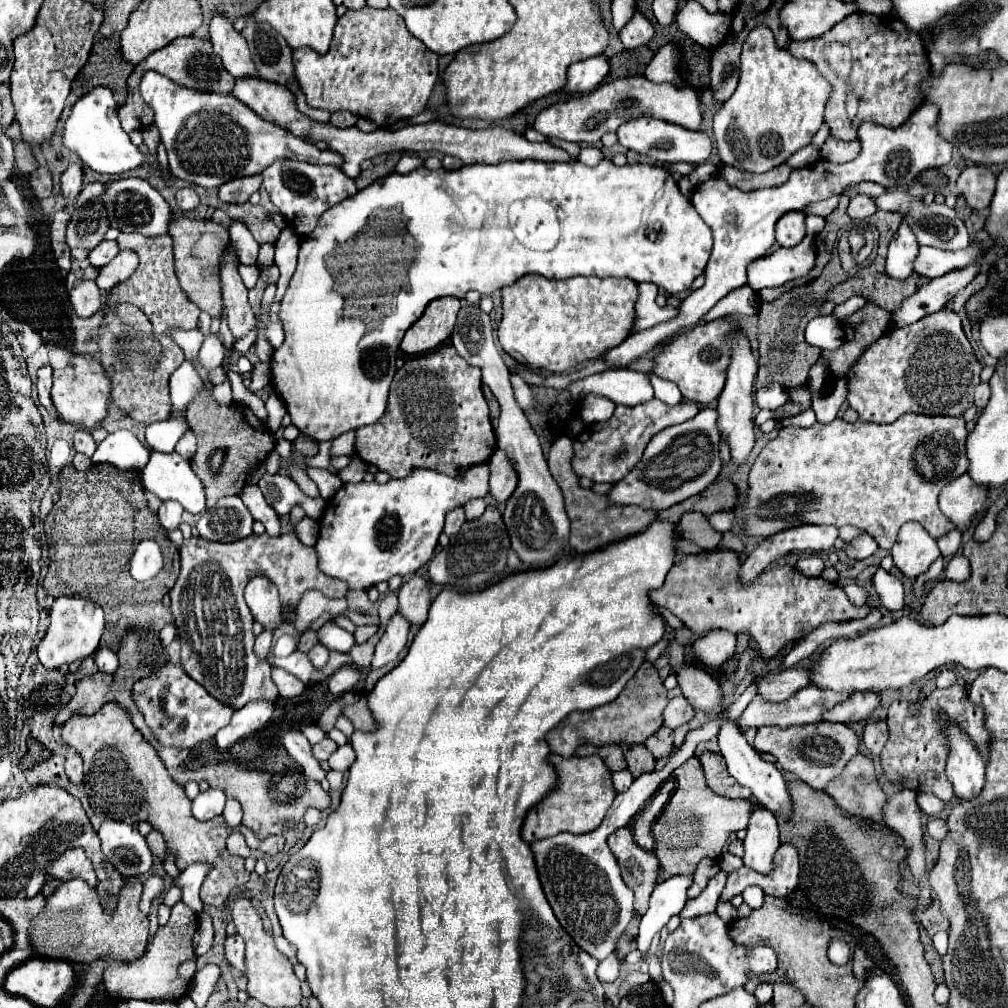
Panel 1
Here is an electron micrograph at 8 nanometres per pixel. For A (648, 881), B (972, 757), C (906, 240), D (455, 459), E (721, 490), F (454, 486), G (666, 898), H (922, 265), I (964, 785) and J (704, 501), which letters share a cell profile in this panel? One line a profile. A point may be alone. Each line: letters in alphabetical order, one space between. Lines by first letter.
A
B I
C
D
E J
F
G
H

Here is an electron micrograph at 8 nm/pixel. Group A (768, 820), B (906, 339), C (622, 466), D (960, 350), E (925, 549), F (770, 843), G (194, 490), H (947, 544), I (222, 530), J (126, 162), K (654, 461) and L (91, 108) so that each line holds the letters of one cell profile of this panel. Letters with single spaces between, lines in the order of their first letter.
A F
B D
C
E
G
H
I
J L
K

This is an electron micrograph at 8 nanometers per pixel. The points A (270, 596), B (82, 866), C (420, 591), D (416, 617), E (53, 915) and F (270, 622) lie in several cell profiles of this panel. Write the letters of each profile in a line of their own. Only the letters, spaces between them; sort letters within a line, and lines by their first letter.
A F
B
C D
E

